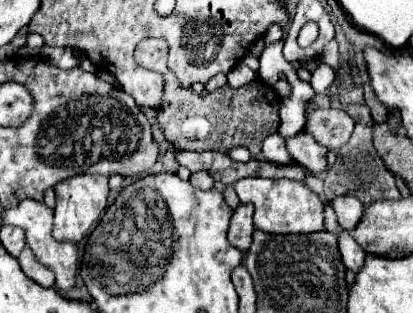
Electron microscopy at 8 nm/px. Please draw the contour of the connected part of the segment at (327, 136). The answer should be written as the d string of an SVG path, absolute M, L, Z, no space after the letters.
M311 108L305 116L303 132L311 134L329 150L339 150L351 136L353 122L337 108Z

